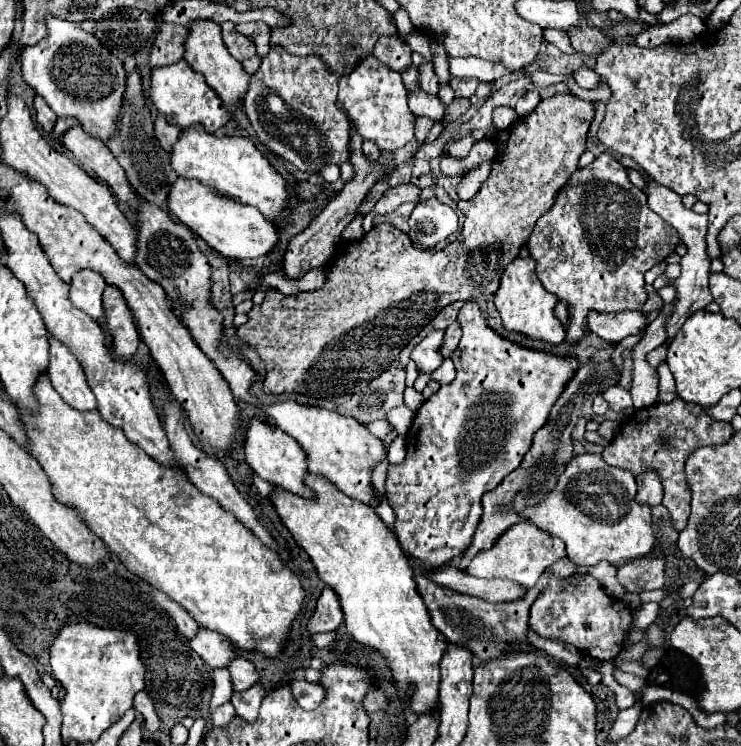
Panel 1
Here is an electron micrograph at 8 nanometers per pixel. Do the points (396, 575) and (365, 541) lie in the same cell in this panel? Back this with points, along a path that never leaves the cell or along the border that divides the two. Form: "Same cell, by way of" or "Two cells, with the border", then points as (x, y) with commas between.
Same cell, by way of (384, 559)

